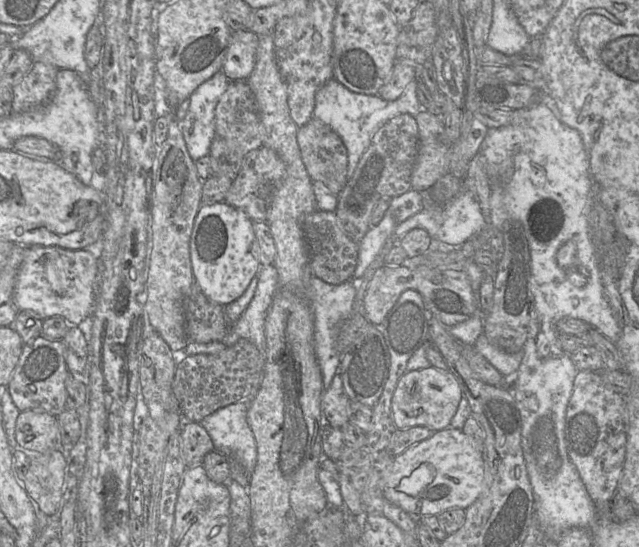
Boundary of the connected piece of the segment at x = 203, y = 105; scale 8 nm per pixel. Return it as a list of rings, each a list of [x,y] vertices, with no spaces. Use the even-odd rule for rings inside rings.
[[[222,70],[216,72],[211,78],[201,83],[189,97],[189,108],[182,121],[178,121],[179,129],[183,135],[187,151],[193,161],[209,155],[211,143],[215,133],[215,107],[225,92],[229,79]]]

